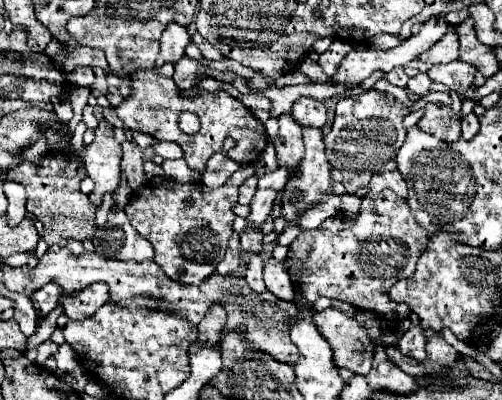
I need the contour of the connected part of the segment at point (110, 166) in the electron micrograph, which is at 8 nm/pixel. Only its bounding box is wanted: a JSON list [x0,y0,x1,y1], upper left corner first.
[83,122,121,208]

